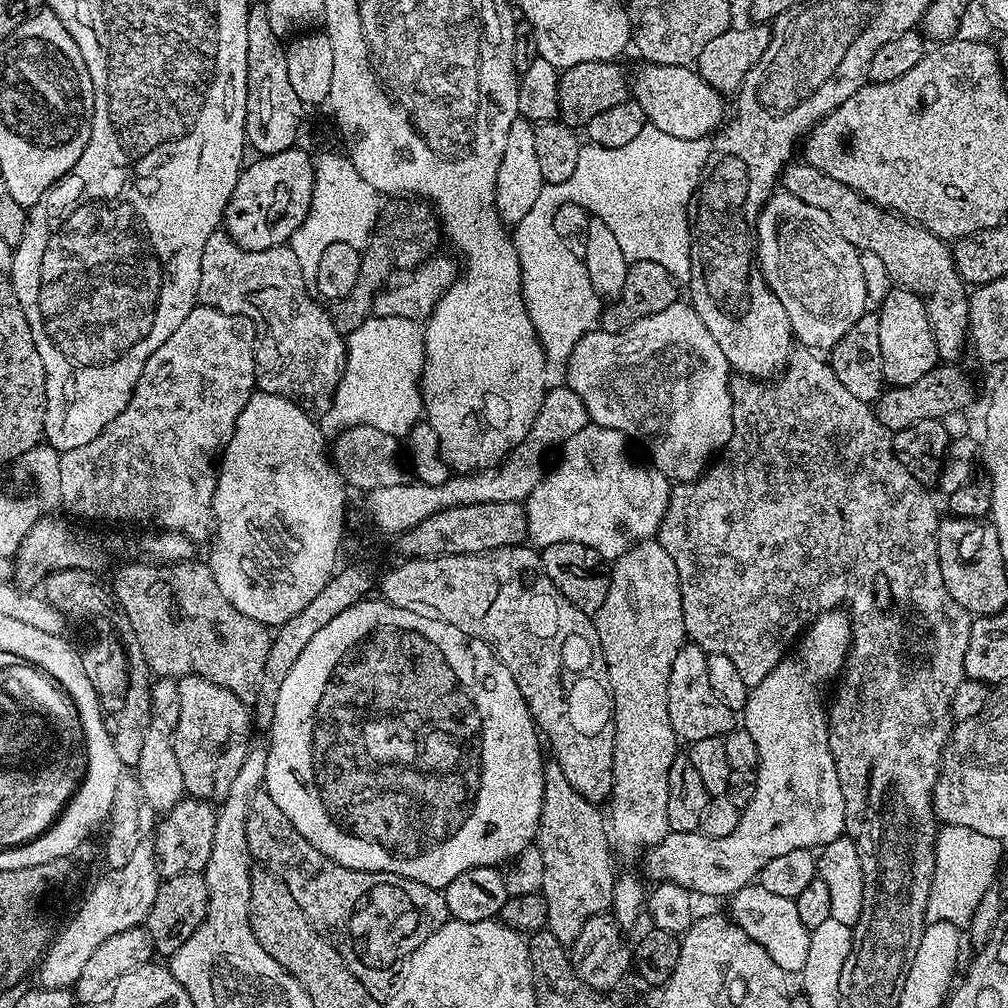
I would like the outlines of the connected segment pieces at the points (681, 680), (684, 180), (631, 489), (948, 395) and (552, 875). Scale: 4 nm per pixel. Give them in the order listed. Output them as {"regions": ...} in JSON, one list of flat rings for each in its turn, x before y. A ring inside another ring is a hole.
{"regions":[[[691,642,678,650,678,658,674,658,674,666,670,668,668,709,670,726,674,726,677,737,684,742,715,736,723,738,738,724,737,713,726,706,726,702,714,694,714,686,710,686,708,653]],[[646,126,642,134,626,142,626,146,607,148,604,151,604,164,596,164,596,156,578,154,578,166,574,166,574,174,570,174,566,182,545,184,544,189,552,192,552,196,556,196,556,192,564,192,564,188,568,188,568,192,580,192,577,205,588,209,593,217,606,222,606,226,614,230,614,238,618,238,618,246,622,246,622,254,629,262,658,262,658,266,665,267,678,282,686,282,692,269,690,205,699,189,700,175,706,166,709,151,707,139,676,138,674,134,666,134,666,130],[636,160,644,160,644,172,632,172,632,168,636,168],[600,168,620,168,620,188,604,188,604,172,600,172]],[[591,422,564,443,558,452,560,461,545,471,526,501,527,539,537,549,542,550,554,542,582,542,582,546,590,546,605,561,615,562,637,542,659,533,660,523,668,509,670,481,658,469,645,461,644,465,642,461,636,460,635,454,628,452,628,444,629,437,618,430,603,428]],[[940,362,910,386,885,387,880,399,874,404,876,417,882,422,882,426,886,426,889,432,895,434,923,419,943,421,946,414,971,409,972,395,975,394,976,388,960,366,956,362]],[[554,762,545,765,538,833,538,847,542,854,540,891,548,907,547,931,565,942,576,940,578,934,582,934,582,926,586,926,594,914,609,911,612,907,617,873,612,872,610,828,605,813,603,816,596,808,599,807,593,801,582,798,582,794,570,786,560,766]]]}

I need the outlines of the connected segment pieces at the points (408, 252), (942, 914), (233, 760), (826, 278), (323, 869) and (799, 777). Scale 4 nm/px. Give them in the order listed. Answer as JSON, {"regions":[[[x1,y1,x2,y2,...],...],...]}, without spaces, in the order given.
{"regions":[[[396,198,392,204,383,209,380,219,376,222,376,229,372,231,372,237,368,239,360,258,360,273,358,282,354,282,354,290,346,294,346,298,335,301,328,308,330,318,334,326,341,334,347,334,358,330,362,322,368,319,372,311,372,299,377,292,389,283,394,273,399,270,411,270,419,264,423,264,433,255,442,244,442,225,435,211,427,210,420,204,407,204,407,199]],[[943,825,936,835,934,878,927,900,927,921,949,921,965,927,972,921,978,903,991,891,1000,869,1003,841,989,838,966,826]],[[182,676,178,680,178,710,180,713,170,735,174,754,178,754,184,791,198,800,223,801,230,790,230,782,234,782,242,767,250,747,248,739,254,733,249,705,206,678]],[[780,190,764,204,754,225,756,259,770,290,786,306,793,337,813,350,831,350,869,311,860,249,838,234,830,214]],[[266,790,252,795,246,814,246,838,253,861,267,866,280,877,290,894,294,894,294,902,302,906,302,914,306,914,310,923,331,942,334,950,342,954,354,978,358,978,358,982,362,982,362,986,366,986,366,990,370,990,370,994,374,994,374,998,381,1002,387,1000,392,993,394,981,399,977,408,955,418,950,418,946,422,946,422,942,426,942,426,938,430,938,434,930,447,924,450,919,441,889,389,872,354,870,326,858,322,850,310,846,310,842,306,842,306,838,302,838,302,834,294,830,290,818,286,818,286,814,278,810,274,798,270,798]],[[833,610,831,612,822,612,811,624,808,625,806,631,801,635,798,643,789,651,783,660,778,662,778,666,774,666,774,670,770,670,770,674,766,674,766,678,762,678,762,682,758,682,758,686,751,689,748,693,748,701,742,713,742,726,750,734,750,738,754,738,754,744,758,746,758,763,756,769,756,789,754,790,754,798,743,809,740,814,738,826,734,826,734,830,730,830,730,834,726,834,726,838,710,838,703,832,674,832,669,831,667,836,662,838,662,842,658,842,652,848,647,849,643,853,644,868,648,871,647,879,652,882,663,882,666,884,677,884,682,886,688,892,700,896,724,896,730,898,738,890,742,890,748,884,753,883,759,877,760,872,766,866,766,862,770,862,774,858,780,857,782,854,790,854,790,850,819,850,825,844,834,842,838,837,845,835,844,823,846,822,846,798,842,796,842,786,838,782,838,770,834,764,832,750,830,748,830,738,828,737,828,713,826,700,824,704,824,687,831,682,832,679,839,677,844,670,844,662,848,658,848,649,852,646,852,617,847,611]]]}

